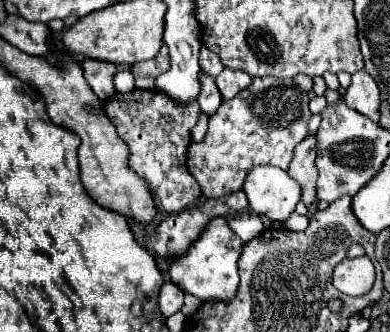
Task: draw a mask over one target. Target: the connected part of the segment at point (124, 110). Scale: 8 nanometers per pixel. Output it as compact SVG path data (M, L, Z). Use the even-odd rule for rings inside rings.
M134 90L130 94L112 96L106 102L106 114L130 148L130 168L148 184L154 204L160 212L178 214L198 200L200 186L186 168L190 130L196 126L202 114L196 102L180 108L158 90Z

